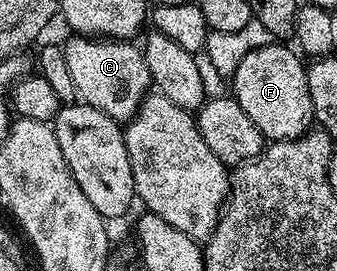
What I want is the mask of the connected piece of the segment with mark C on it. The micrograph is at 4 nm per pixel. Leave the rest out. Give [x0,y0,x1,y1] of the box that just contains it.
[62,35,152,123]

